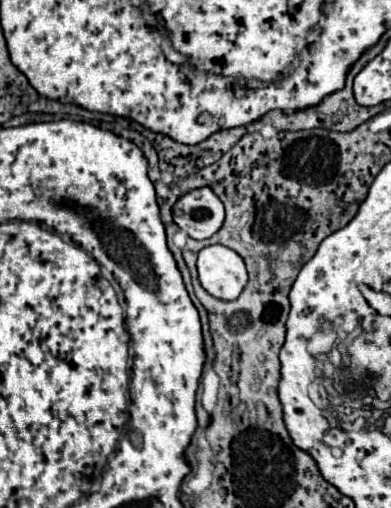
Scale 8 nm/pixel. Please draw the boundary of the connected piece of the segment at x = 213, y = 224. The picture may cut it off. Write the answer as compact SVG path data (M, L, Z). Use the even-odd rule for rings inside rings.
M209 187L189 191L173 205L173 221L193 239L213 237L221 229L223 219L223 203Z

